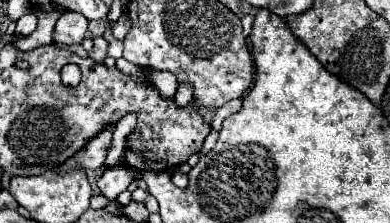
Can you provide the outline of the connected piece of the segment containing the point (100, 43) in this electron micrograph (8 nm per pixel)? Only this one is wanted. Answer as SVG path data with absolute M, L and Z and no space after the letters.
M95 37L95 45L89 51L89 57L97 63L103 63L103 59L107 57L107 47L109 47L109 43L103 37Z

